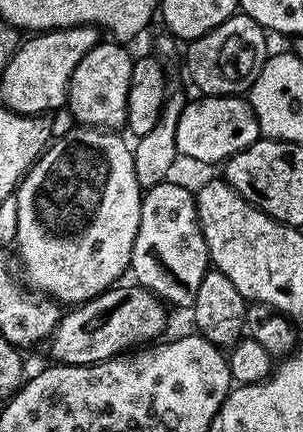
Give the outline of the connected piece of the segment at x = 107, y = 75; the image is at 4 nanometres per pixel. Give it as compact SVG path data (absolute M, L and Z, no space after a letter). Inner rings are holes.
M113 39L102 40L75 67L69 76L69 96L67 109L73 112L78 126L117 131L125 125L127 115L127 91L131 87L131 71L134 54L129 54L124 44ZM109 40L109 41L105 41Z

